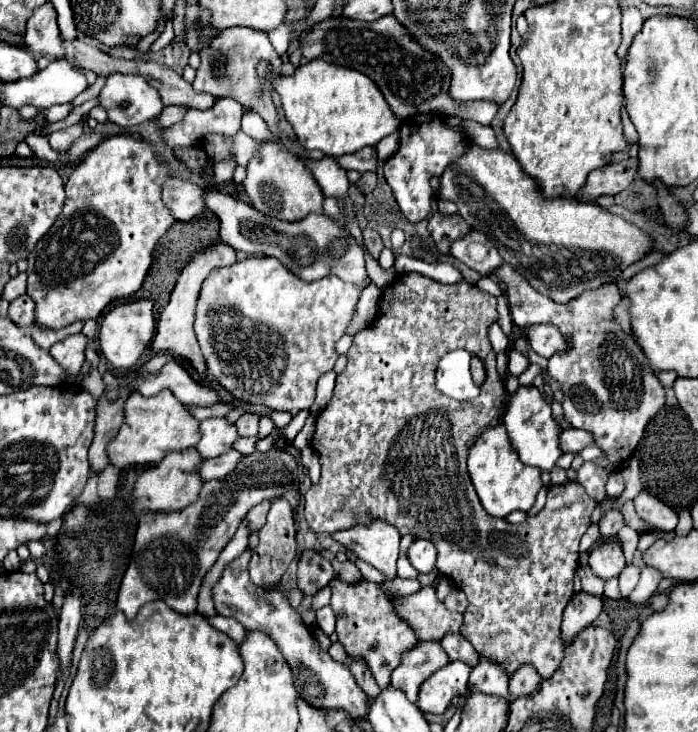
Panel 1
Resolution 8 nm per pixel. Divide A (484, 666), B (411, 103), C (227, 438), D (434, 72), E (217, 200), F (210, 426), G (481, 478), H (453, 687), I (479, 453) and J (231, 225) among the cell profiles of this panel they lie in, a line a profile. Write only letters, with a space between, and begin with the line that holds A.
A
B D
C F
E J
G I
H

